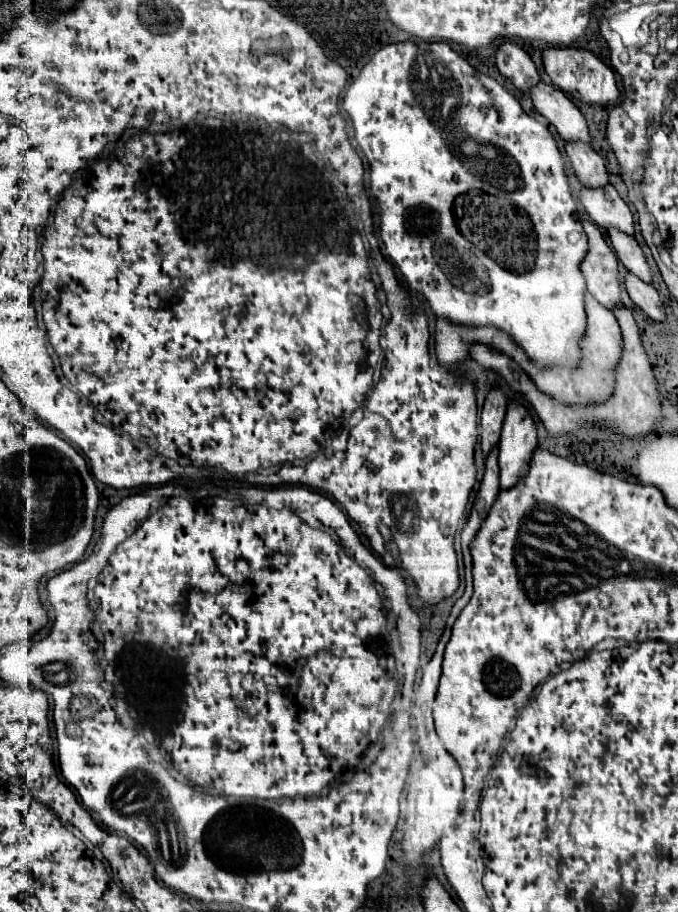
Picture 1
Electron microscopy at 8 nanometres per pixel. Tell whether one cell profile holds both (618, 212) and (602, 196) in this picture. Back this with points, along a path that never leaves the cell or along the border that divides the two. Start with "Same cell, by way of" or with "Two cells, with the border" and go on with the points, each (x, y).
Same cell, by way of (601, 212)

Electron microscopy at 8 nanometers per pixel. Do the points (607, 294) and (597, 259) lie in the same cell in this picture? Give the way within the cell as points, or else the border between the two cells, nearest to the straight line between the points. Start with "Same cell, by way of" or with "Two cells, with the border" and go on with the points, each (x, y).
Same cell, by way of (606, 291)

